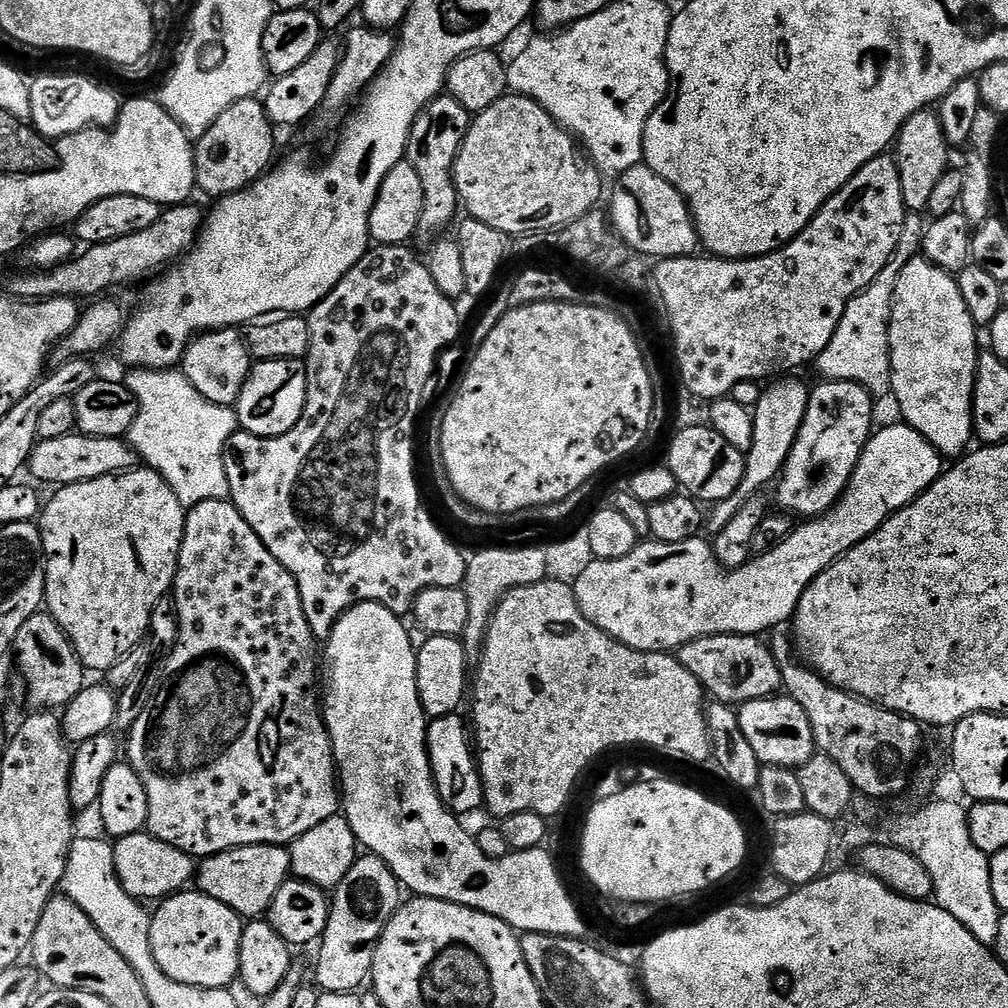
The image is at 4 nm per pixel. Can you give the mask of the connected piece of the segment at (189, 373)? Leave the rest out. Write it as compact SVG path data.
M220 328L217 332L205 332L196 337L184 351L182 371L185 378L210 402L227 408L235 405L242 394L246 378L252 373L254 357L236 328Z

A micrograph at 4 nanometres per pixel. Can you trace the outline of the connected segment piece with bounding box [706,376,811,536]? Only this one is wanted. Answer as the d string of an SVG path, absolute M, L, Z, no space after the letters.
M783 376L773 379L763 387L759 400L752 409L754 422L754 442L750 450L745 453L744 474L742 482L734 490L734 494L722 502L713 505L706 518L707 531L716 535L732 520L738 510L750 498L755 497L764 486L769 486L783 471L783 465L788 460L789 452L796 441L798 430L805 420L806 408L809 406L811 387L805 385L798 376Z

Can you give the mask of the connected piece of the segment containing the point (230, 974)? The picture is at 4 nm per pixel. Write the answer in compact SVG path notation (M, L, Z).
M185 890L169 896L159 905L157 912L151 913L150 950L154 954L154 962L170 978L179 984L194 986L195 988L226 988L231 989L232 983L237 983L240 975L238 950L242 946L242 930L245 921L230 906L218 902L218 898L210 898L199 890Z

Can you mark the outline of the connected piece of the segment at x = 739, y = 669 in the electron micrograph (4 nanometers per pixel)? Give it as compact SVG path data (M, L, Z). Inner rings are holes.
M703 636L686 642L678 650L678 659L713 701L739 706L751 700L775 697L782 688L782 674L771 647L760 636Z

